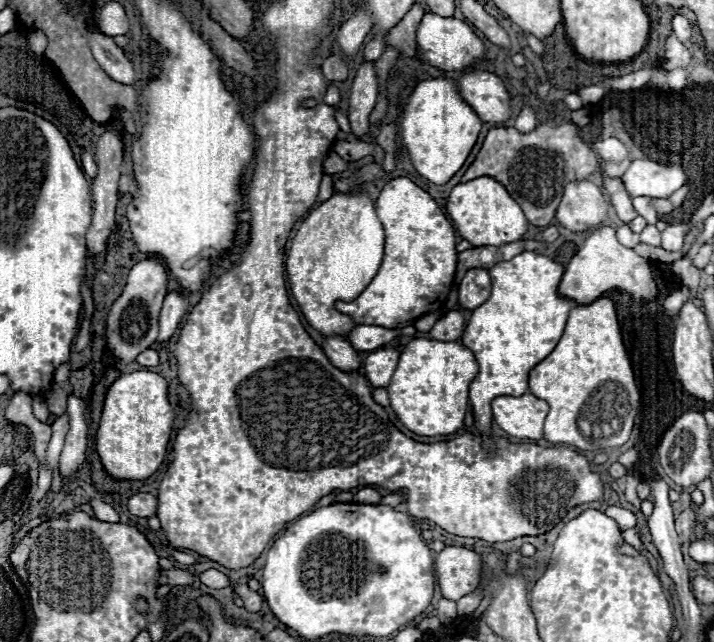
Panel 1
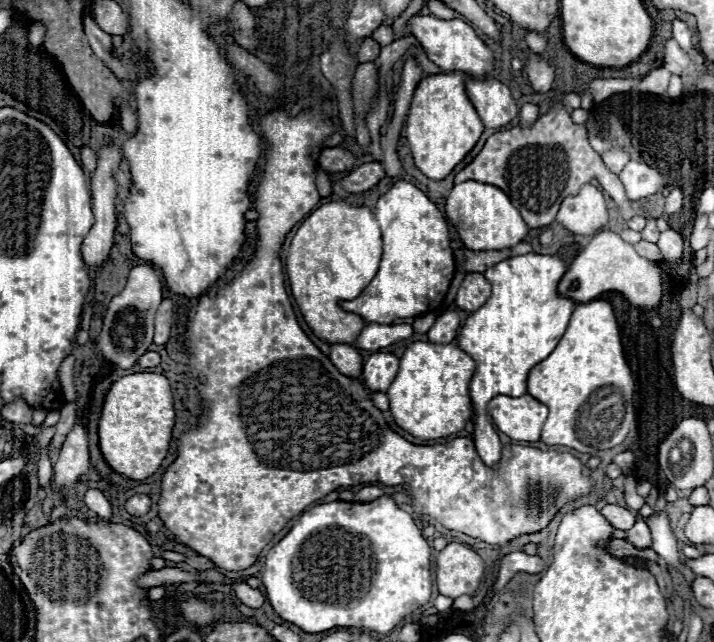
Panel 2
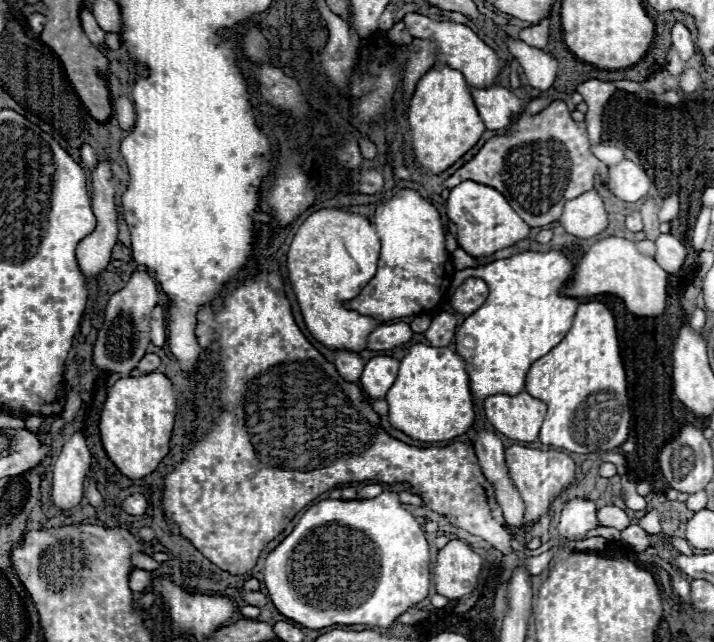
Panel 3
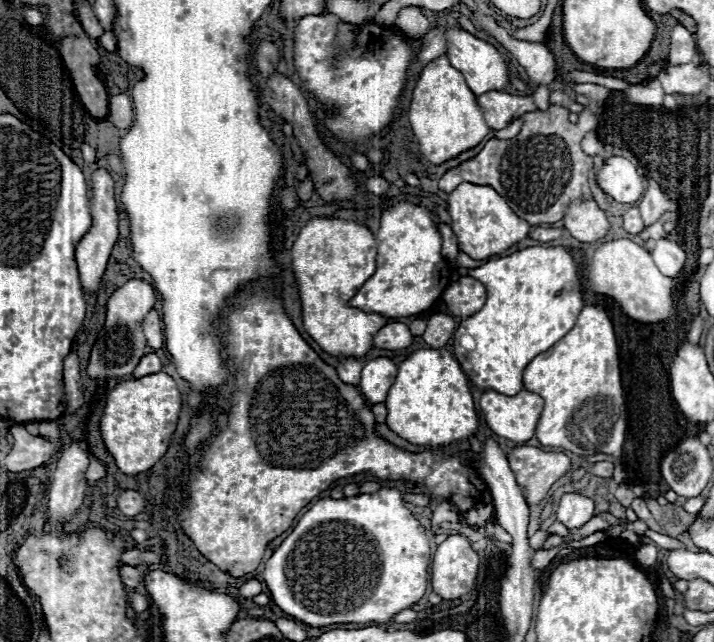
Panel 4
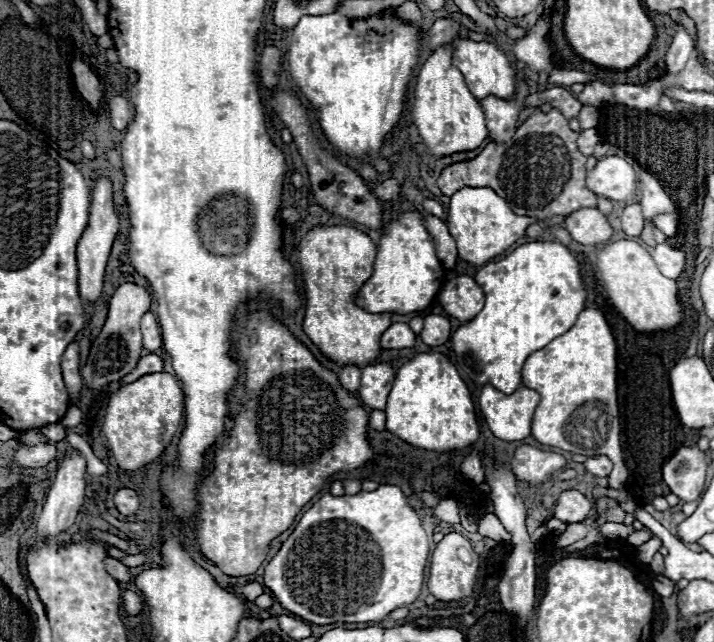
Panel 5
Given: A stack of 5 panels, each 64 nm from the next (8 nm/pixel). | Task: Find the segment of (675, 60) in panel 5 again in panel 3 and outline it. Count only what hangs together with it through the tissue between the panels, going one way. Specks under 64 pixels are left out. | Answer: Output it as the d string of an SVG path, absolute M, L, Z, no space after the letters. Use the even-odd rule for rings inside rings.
M676 22L674 28L672 28L672 44L678 50L678 54L680 54L682 60L690 60L692 54L696 52L696 46L692 42L690 30L684 24L680 24L680 22Z

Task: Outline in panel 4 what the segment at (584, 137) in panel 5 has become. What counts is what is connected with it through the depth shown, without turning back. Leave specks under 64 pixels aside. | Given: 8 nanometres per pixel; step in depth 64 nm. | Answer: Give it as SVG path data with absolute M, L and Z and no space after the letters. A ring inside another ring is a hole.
M586 134L586 138L584 138L584 142L582 142L582 148L584 148L584 152L586 154L590 154L590 156L596 156L596 154L600 154L600 152L604 152L604 146L598 142L598 138L594 136L594 134Z

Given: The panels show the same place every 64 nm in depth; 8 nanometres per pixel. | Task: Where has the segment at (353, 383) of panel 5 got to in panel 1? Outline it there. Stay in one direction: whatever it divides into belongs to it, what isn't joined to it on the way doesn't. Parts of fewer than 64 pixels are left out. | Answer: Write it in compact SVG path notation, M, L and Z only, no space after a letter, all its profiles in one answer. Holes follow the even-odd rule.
M324 336L324 354L330 358L330 362L340 370L358 370L360 358L356 350L350 346L350 342L342 336Z

